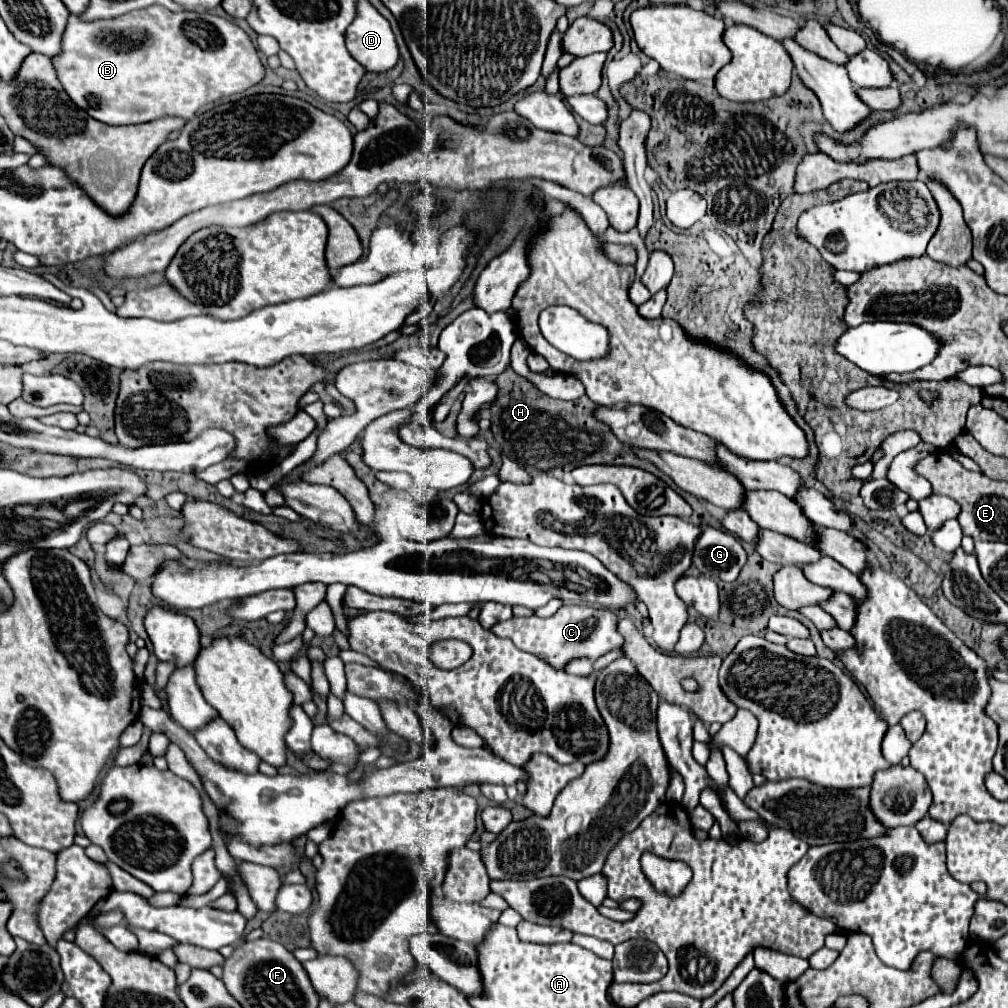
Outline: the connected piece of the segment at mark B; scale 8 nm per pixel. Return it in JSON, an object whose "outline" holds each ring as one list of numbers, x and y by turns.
{"outline":[[158,5,94,23,84,23,70,15,62,37,62,55,52,61,70,99,90,117,108,125,146,123,166,115,192,119,199,111,210,110,226,97,242,93,264,79,258,51,238,25,208,11,172,13]]}

